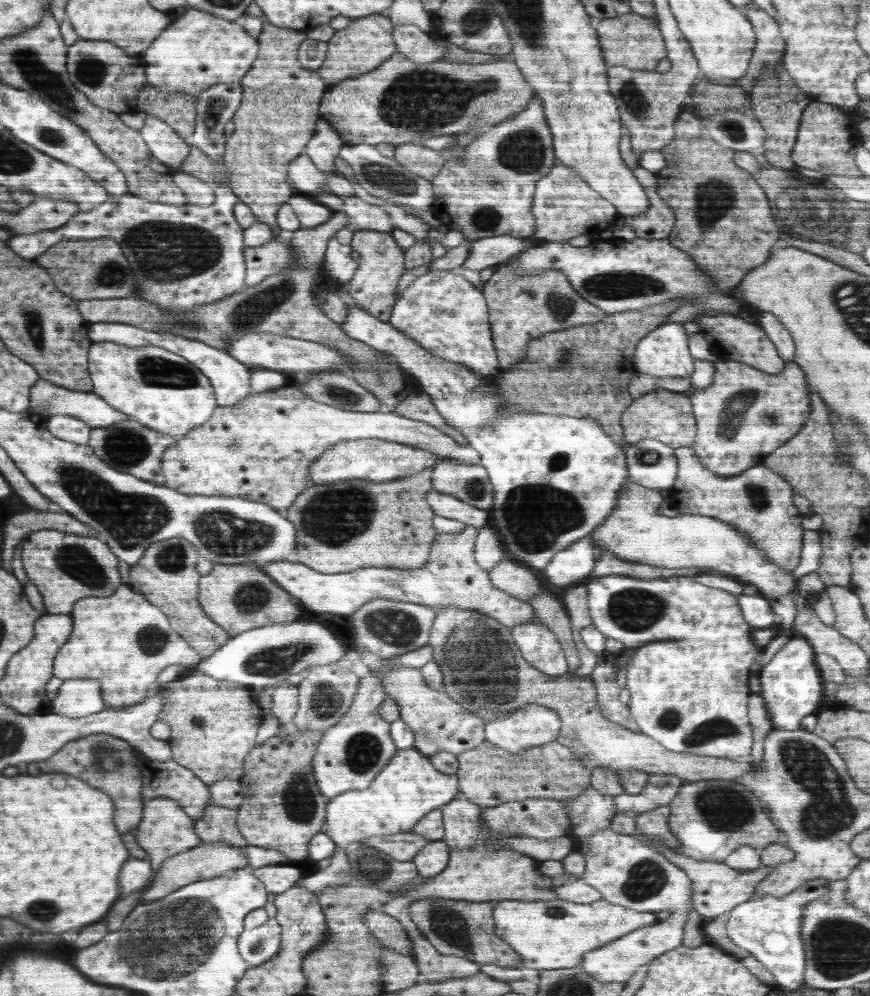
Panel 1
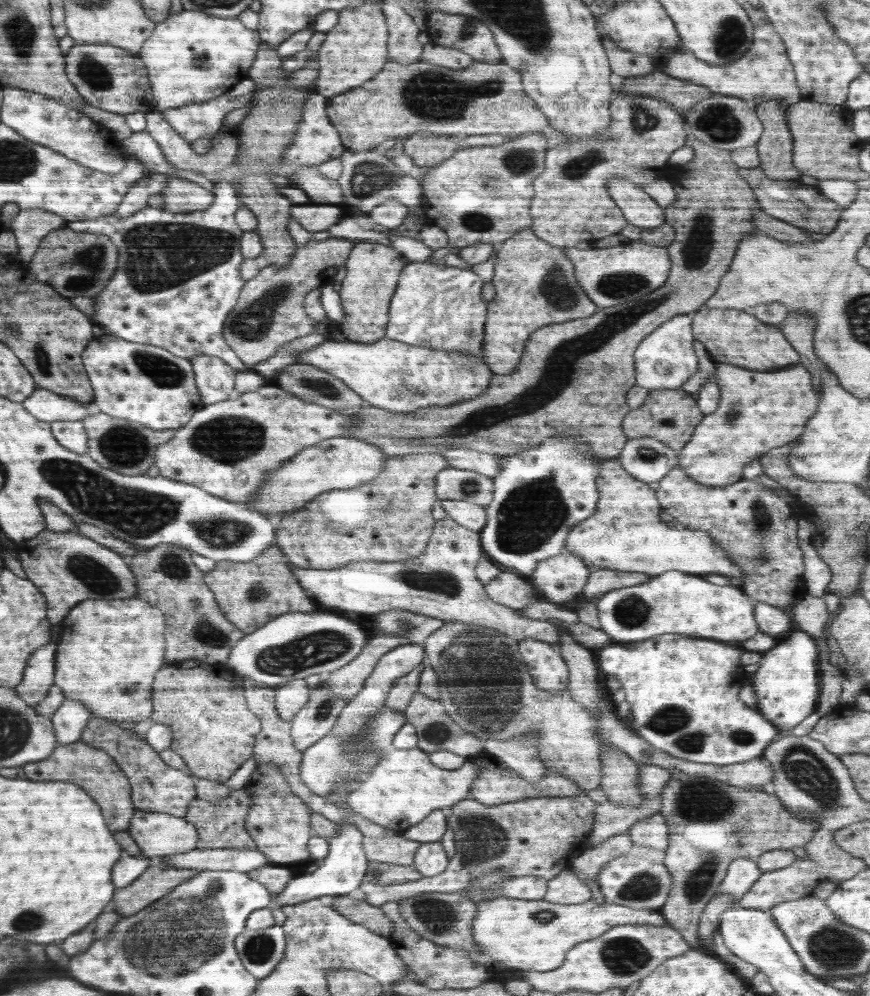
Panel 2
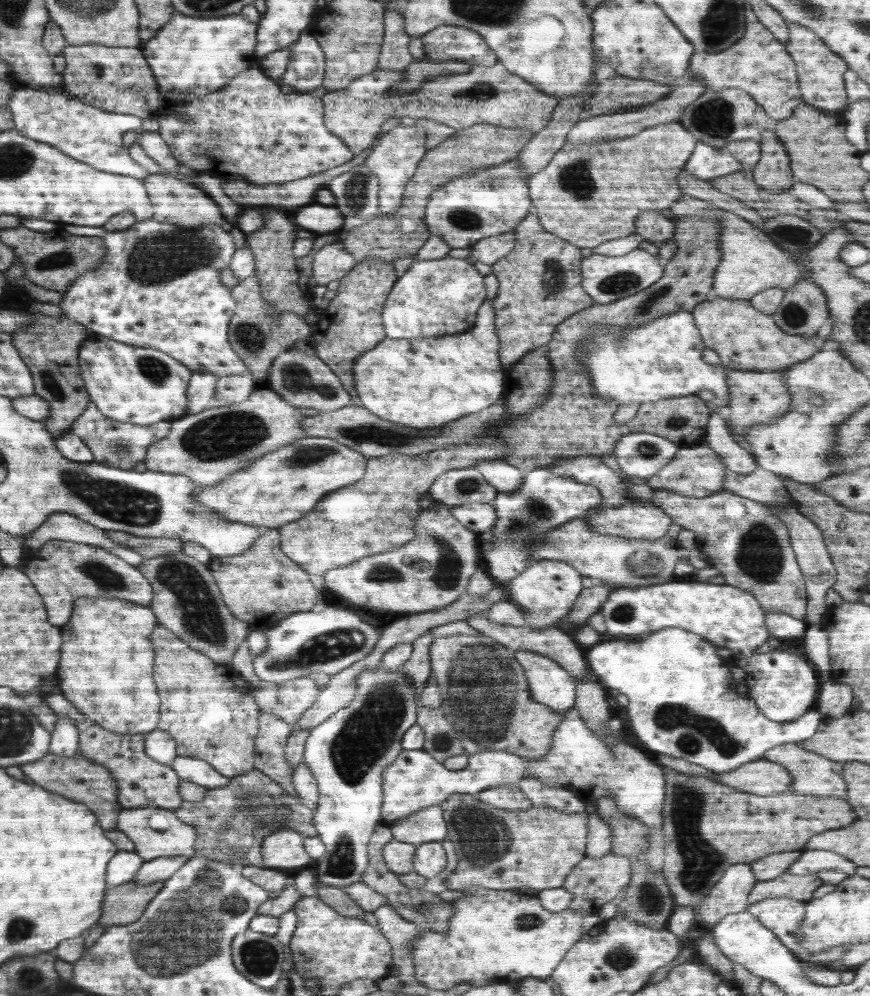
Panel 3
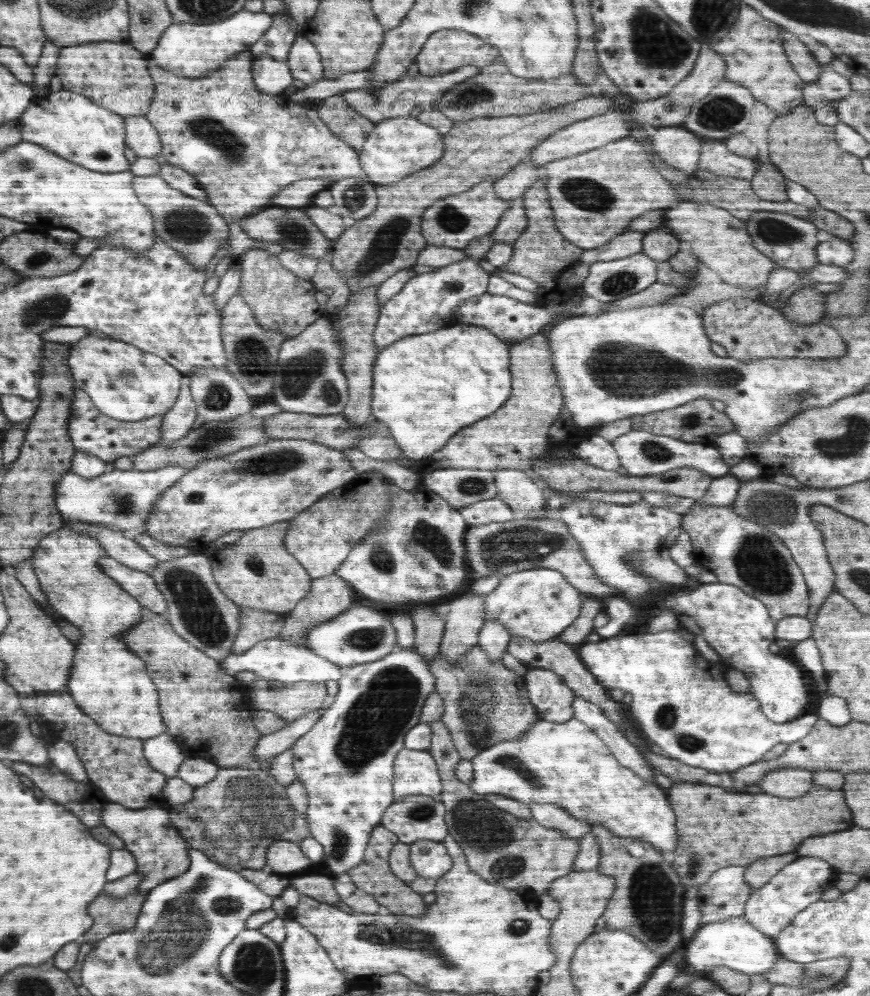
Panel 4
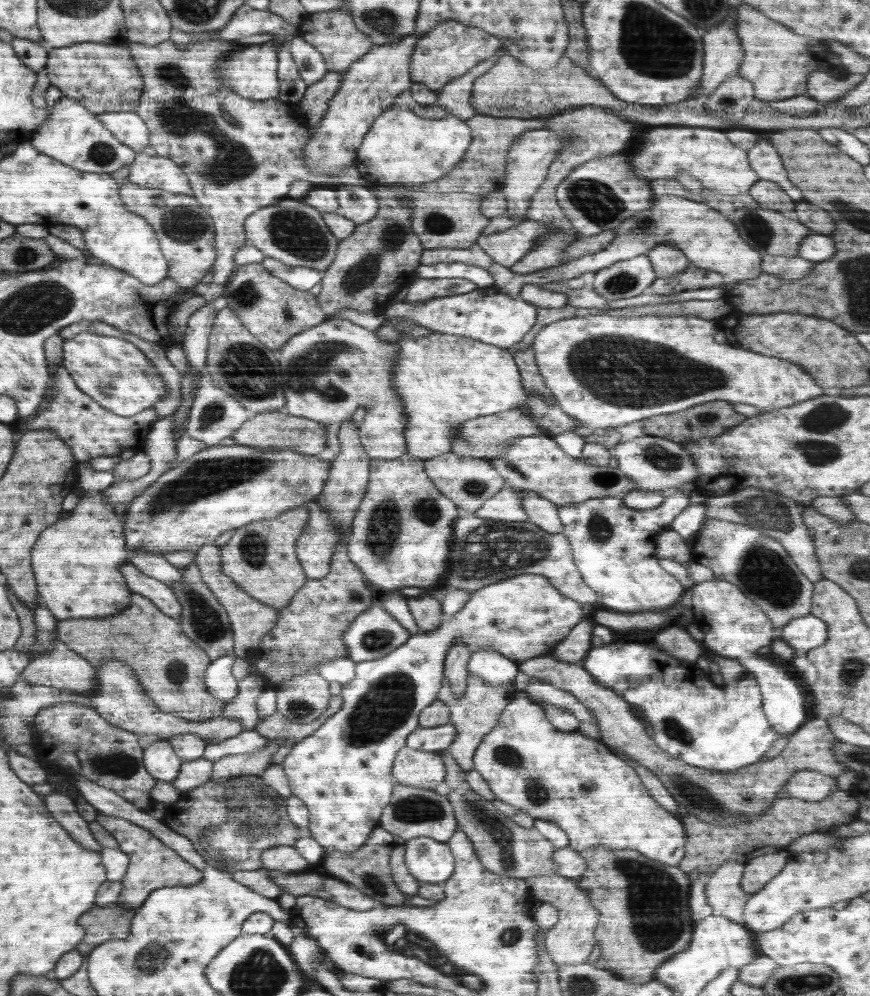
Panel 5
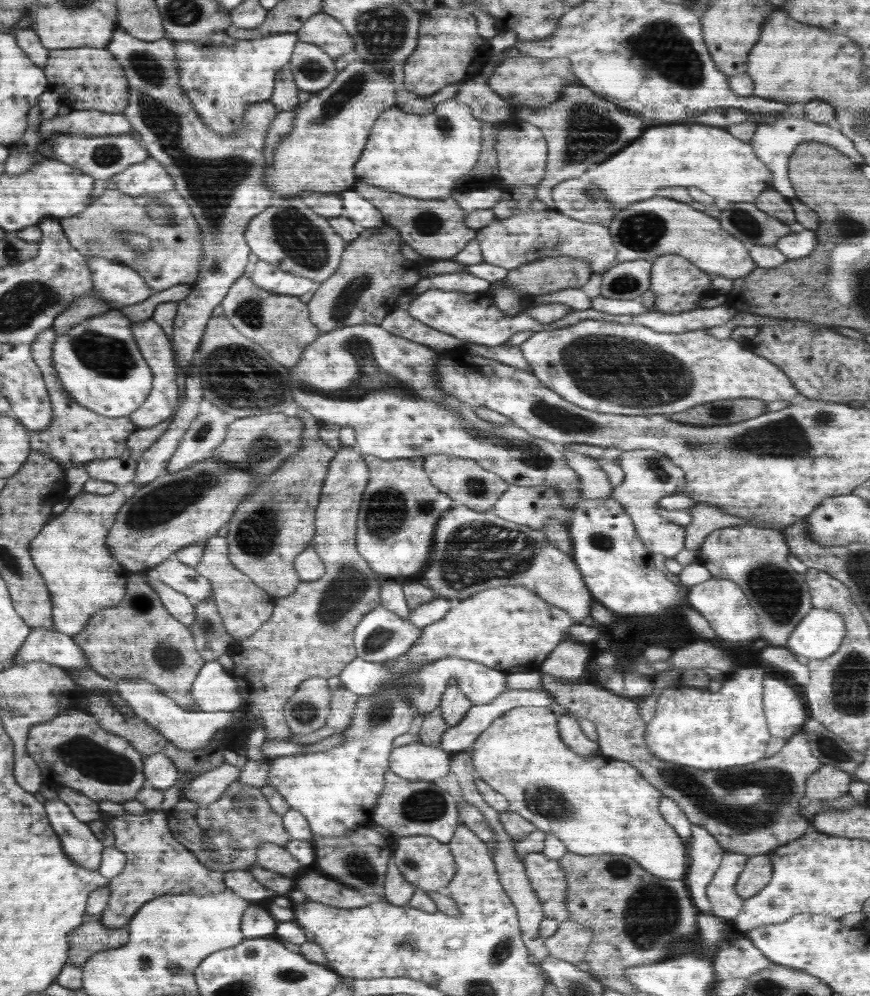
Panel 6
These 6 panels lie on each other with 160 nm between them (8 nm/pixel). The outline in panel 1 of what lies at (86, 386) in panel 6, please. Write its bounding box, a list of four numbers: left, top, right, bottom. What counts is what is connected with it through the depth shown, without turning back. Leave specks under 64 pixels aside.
[89,342,217,442]

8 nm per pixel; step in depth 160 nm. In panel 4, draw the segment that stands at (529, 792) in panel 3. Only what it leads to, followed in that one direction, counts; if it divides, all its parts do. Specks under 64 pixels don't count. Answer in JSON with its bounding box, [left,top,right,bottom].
[529,803,591,839]

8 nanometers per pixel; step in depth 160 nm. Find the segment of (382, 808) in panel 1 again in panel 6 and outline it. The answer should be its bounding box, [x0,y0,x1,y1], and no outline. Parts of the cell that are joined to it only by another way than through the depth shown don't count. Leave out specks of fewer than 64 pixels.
[389,706,689,880]

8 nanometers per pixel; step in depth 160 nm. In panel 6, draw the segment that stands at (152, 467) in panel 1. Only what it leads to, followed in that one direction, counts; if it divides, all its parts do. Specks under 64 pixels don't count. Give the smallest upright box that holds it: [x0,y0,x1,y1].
[30,326,137,470]

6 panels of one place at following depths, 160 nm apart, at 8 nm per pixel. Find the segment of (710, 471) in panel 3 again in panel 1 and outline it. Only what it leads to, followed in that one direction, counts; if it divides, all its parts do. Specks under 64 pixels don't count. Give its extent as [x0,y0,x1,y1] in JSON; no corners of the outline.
[690,360,813,477]

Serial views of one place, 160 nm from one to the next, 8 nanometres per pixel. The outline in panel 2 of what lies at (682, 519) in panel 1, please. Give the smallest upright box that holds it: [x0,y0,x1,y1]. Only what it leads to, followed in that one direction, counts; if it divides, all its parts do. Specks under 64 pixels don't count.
[565,457,743,578]

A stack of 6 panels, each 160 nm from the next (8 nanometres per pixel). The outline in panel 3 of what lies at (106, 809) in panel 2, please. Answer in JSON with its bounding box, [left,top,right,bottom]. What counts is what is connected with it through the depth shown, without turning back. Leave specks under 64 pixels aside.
[19,752,123,831]

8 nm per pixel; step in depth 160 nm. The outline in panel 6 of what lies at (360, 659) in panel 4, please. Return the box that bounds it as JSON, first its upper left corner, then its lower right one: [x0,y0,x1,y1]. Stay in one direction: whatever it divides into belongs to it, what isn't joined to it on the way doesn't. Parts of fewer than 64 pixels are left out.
[354,604,422,664]

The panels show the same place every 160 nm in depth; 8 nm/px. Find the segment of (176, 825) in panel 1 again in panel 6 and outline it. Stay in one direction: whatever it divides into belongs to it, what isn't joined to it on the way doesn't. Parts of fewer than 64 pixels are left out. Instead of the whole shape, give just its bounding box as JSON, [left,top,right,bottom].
[98,809,227,929]

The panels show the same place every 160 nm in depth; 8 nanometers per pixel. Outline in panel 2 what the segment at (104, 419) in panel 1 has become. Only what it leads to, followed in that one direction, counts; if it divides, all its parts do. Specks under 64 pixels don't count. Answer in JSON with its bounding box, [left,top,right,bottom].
[24,388,95,422]

